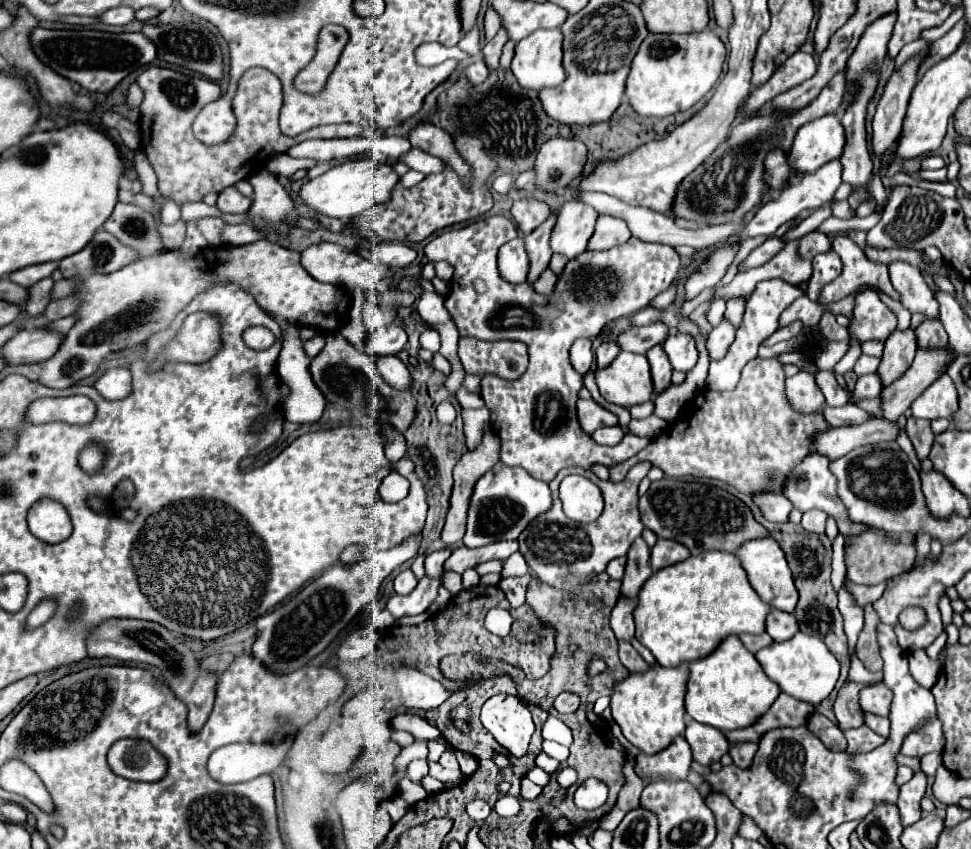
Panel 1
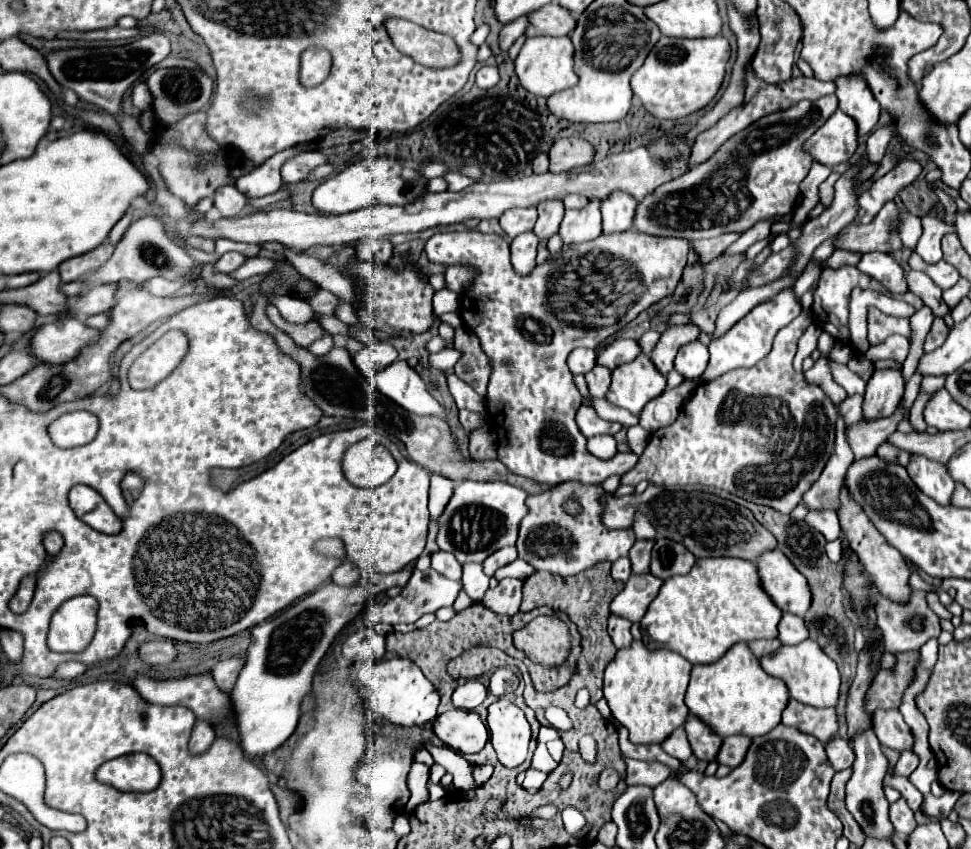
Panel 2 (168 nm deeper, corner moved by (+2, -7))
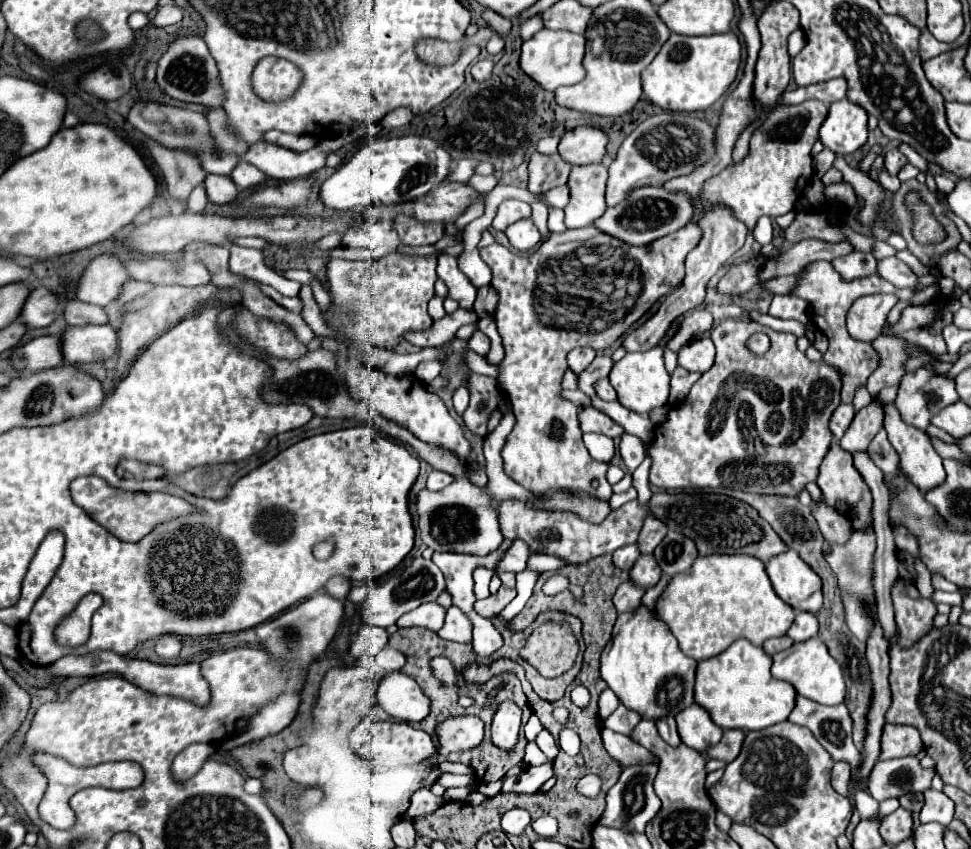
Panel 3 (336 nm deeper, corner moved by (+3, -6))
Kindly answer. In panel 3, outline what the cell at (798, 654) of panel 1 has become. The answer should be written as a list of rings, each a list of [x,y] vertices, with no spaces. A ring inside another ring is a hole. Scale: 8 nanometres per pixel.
[[[812,637],[802,643],[794,643],[788,651],[782,651],[778,655],[772,655],[772,675],[776,679],[788,681],[796,693],[800,693],[806,699],[812,699],[822,705],[840,705],[844,701],[844,677],[840,665],[830,657],[826,645],[818,639]]]

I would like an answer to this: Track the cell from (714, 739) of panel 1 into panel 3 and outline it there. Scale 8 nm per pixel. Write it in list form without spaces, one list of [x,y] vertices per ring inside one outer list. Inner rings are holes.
[[[692,705],[676,715],[678,731],[682,737],[682,743],[696,751],[706,751],[708,747],[716,745],[722,737],[722,729],[712,721],[708,711],[704,711],[700,705]]]

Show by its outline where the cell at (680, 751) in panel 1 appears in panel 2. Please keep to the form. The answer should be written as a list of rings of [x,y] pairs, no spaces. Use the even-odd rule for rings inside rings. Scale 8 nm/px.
[[[677,728],[677,732],[673,732],[673,736],[669,736],[669,740],[665,740],[665,744],[661,746],[667,754],[671,754],[673,758],[681,762],[687,762],[687,758],[691,756],[691,746],[683,728]]]

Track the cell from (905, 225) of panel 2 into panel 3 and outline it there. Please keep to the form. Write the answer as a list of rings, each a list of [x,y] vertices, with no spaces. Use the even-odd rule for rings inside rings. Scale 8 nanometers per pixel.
[[[885,169],[882,173],[880,173],[878,182],[884,187],[885,190],[892,193],[896,192],[901,184],[897,176],[889,175]]]

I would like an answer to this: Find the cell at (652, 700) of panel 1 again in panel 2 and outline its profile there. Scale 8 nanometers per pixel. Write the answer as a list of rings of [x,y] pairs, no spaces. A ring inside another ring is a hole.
[[[633,640],[629,648],[621,648],[615,660],[605,668],[603,694],[609,700],[617,722],[629,730],[635,744],[661,744],[675,728],[683,726],[689,708],[683,702],[693,664],[671,650],[649,650],[641,640]]]

